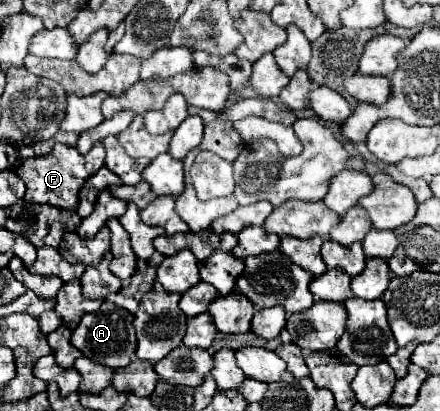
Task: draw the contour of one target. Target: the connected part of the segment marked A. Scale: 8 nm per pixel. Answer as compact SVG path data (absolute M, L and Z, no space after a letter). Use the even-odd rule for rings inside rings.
M103 301L101 307L95 313L87 313L77 329L71 335L71 343L91 361L101 363L105 367L111 369L119 369L125 367L133 361L135 357L135 349L137 349L137 337L135 337L135 329L133 329L133 315L129 311L125 311L123 307L111 303L111 301Z

